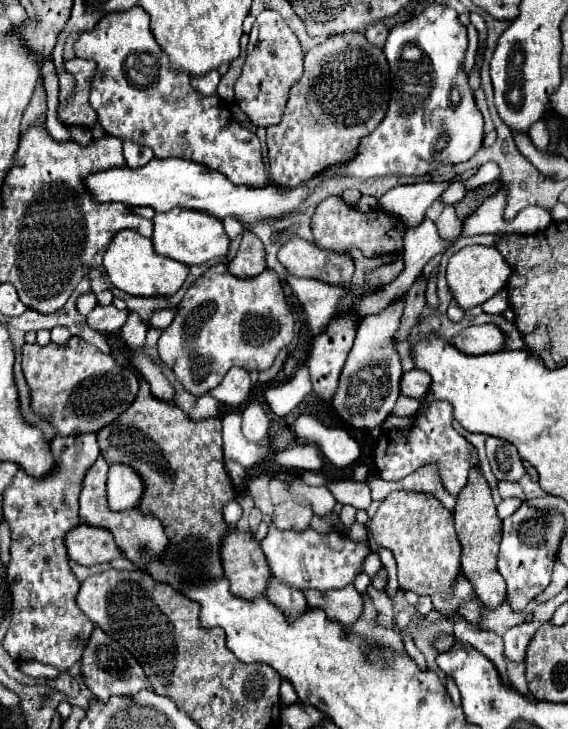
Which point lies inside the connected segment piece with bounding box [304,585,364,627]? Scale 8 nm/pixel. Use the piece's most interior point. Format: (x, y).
(345, 605)

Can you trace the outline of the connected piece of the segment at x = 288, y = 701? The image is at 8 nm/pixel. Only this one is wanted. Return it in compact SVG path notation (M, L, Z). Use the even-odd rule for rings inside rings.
M282 681L280 697L282 697L282 705L284 705L284 707L286 707L286 705L294 705L294 701L298 701L294 687L292 687L288 681Z

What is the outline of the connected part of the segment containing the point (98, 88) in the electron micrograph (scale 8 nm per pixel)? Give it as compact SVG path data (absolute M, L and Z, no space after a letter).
M140 5L122 13L108 13L98 21L94 31L82 33L74 45L76 57L96 61L96 75L92 77L90 89L90 105L98 113L98 123L106 129L108 135L152 147L154 157L190 159L194 163L206 165L208 169L222 171L222 175L228 177L234 185L244 183L250 187L262 187L266 183L266 171L262 163L258 137L240 123L232 121L228 107L218 95L202 97L190 85L190 75L182 71L174 73L170 69L166 53L156 45L156 39L152 37L148 19L148 13Z

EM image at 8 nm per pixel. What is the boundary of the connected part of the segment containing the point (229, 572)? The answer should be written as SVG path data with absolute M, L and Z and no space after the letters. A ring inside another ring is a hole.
M230 529L226 533L226 541L220 545L220 557L222 557L222 567L224 575L230 581L230 591L242 599L256 599L266 593L270 569L266 565L266 557L260 549L260 543L252 533L240 531L240 529Z

